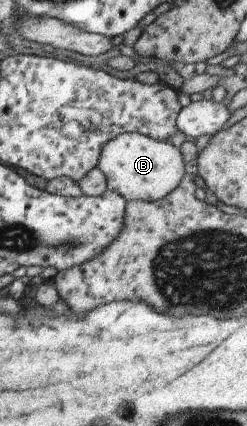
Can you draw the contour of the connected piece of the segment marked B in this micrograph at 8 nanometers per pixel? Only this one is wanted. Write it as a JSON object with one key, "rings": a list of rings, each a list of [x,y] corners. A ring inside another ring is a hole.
{"rings":[[[123,132],[108,139],[101,147],[96,165],[106,179],[106,189],[114,191],[126,202],[163,199],[183,179],[185,165],[179,150],[169,142],[154,140],[137,132]]]}

